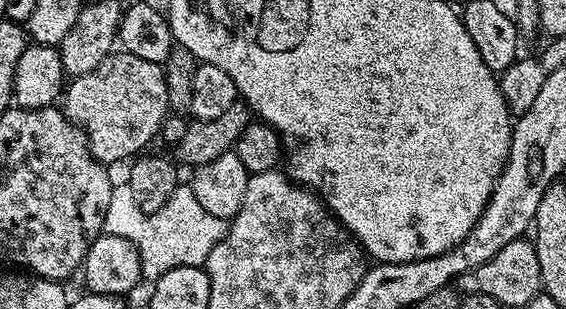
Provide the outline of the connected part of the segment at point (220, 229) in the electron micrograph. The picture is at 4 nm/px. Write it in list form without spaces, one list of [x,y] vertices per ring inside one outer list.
[[[119,183],[112,189],[110,205],[103,220],[103,233],[107,236],[126,238],[139,251],[143,277],[155,280],[167,270],[178,266],[201,267],[208,261],[210,250],[227,232],[227,221],[207,213],[195,198],[191,185],[180,184],[160,211],[146,212],[138,206],[133,191],[127,183]]]

